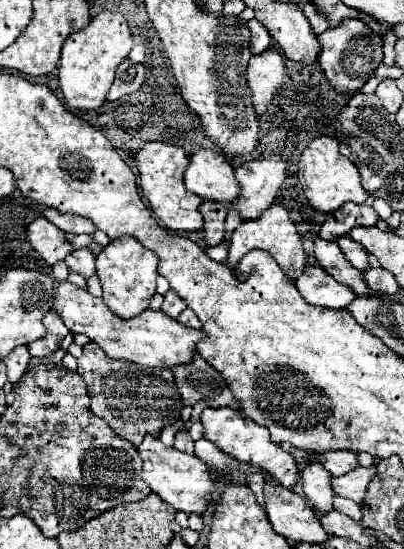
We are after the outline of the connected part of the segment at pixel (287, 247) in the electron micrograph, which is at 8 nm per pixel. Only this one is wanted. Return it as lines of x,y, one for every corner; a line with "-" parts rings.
272,203
262,215
260,219
250,219
250,221
242,221
242,225
232,233
232,239
230,239
230,255
228,255
228,263
238,263
248,251
252,249
264,249
268,251
276,263
282,267
282,271
290,277
290,279
296,279
300,275
300,271
304,269
306,265
306,259
304,259
304,249
302,249
302,239
296,231
296,225
294,221
290,219
286,207
282,203

